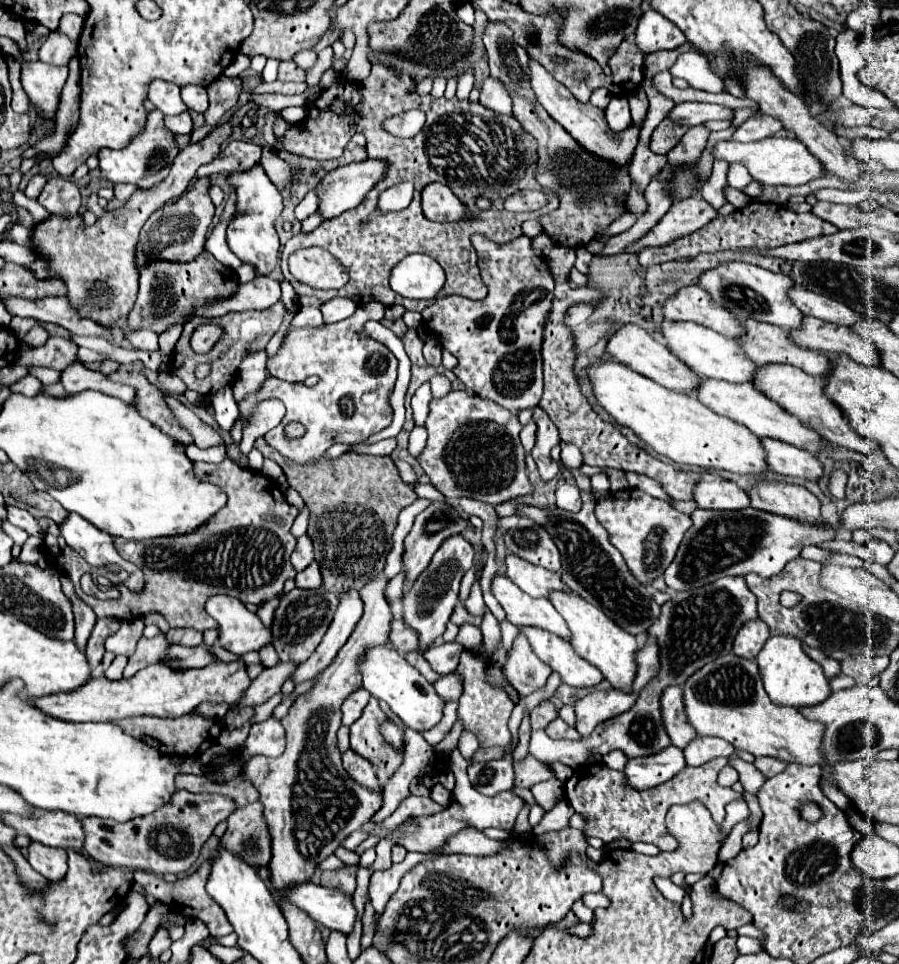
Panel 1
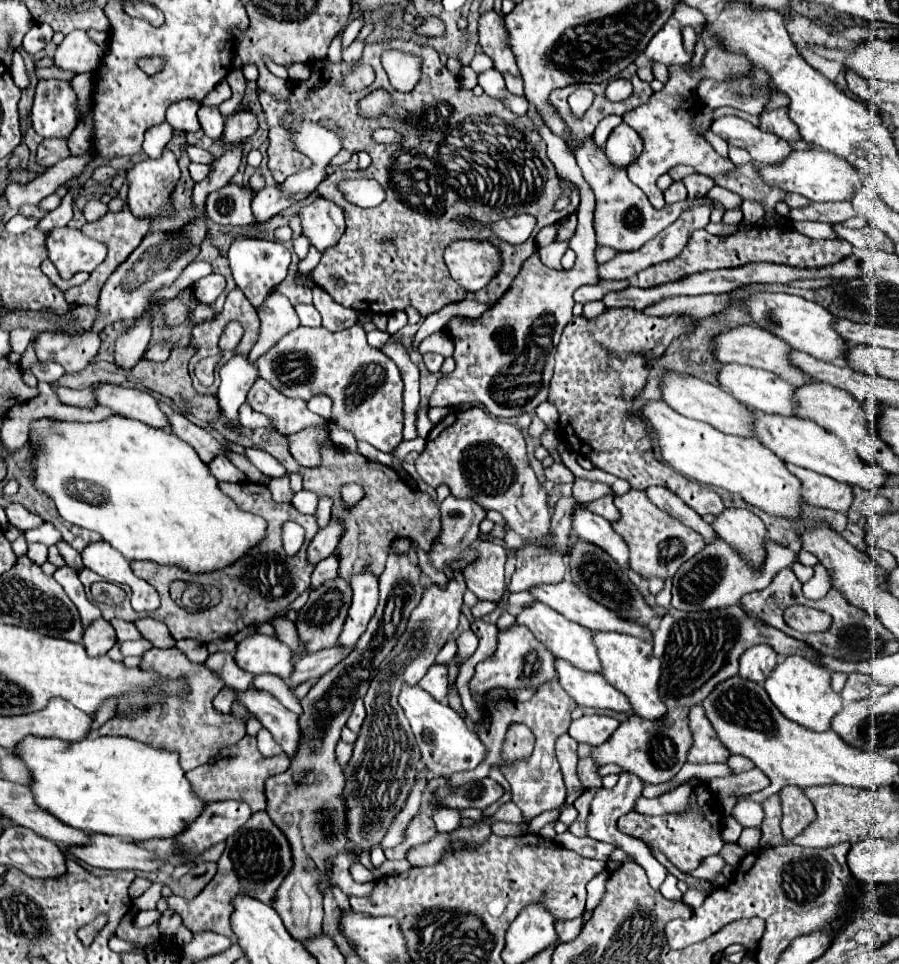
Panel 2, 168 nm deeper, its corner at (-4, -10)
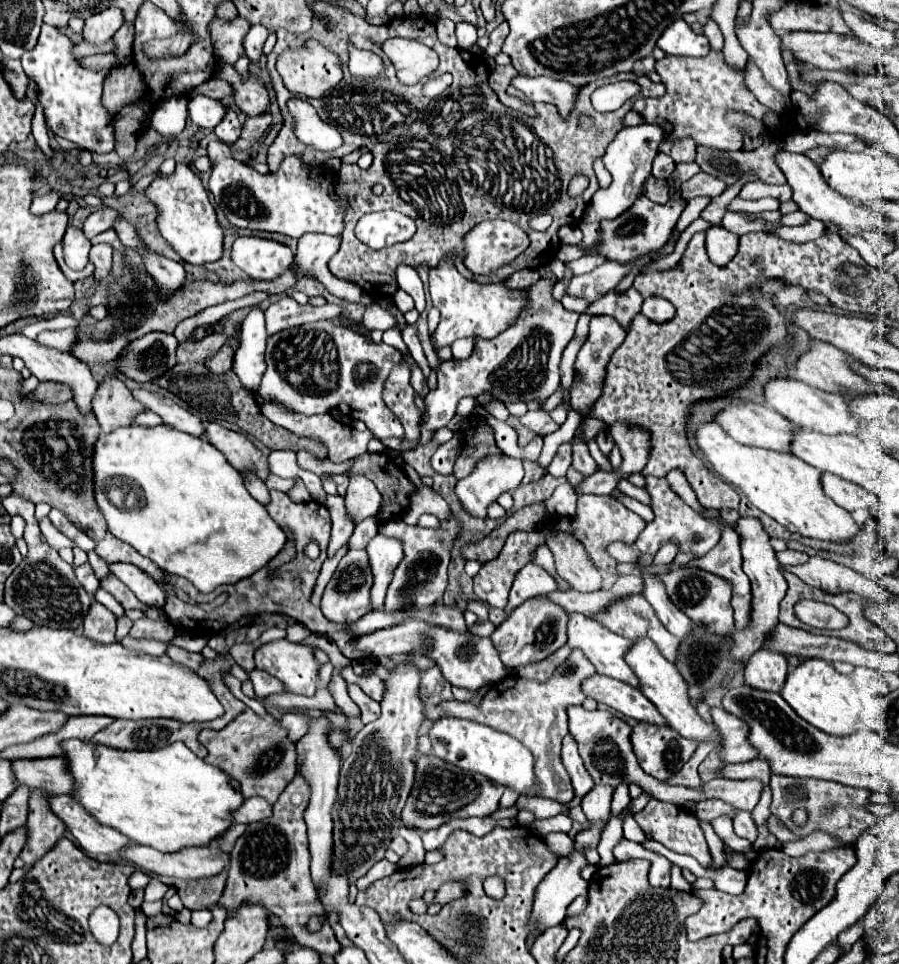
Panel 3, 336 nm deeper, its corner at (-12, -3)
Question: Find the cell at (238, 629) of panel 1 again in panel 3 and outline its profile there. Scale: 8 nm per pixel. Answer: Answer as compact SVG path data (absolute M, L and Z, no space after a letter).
M287 639L271 641L257 647L255 663L259 669L271 673L283 683L285 693L297 693L313 697L317 689L319 665L313 657L313 649Z

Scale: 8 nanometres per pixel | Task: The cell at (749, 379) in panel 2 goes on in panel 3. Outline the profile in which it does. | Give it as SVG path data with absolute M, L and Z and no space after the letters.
M797 379L769 381L765 387L765 401L771 409L779 411L783 417L787 417L791 423L795 423L801 429L817 431L825 435L841 435L841 433L857 435L859 433L859 421L851 415L849 405L841 395L815 389L803 381L797 381Z

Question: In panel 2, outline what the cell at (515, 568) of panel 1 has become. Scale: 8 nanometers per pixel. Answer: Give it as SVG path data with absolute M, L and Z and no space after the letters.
M563 580L557 584L541 584L541 586L533 586L527 590L531 596L535 596L539 602L551 606L553 610L557 610L559 614L563 614L567 620L577 622L589 630L611 630L611 632L625 632L637 638L645 638L651 640L651 632L639 624L631 624L627 620L619 620L619 616L615 616L615 612L603 608L601 604L595 604L595 600L591 600L585 592L579 592L579 588L575 588L575 584L571 580Z

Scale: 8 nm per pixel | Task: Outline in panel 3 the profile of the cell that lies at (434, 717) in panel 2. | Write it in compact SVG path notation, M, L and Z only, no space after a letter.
M445 717L437 723L433 723L429 731L431 743L433 743L433 753L465 771L481 773L493 783L499 783L507 789L513 789L519 793L519 797L539 797L539 787L537 779L533 773L533 755L527 747L523 747L519 741L515 741L507 733L499 733L487 725L479 725L475 721L467 719L453 719Z

